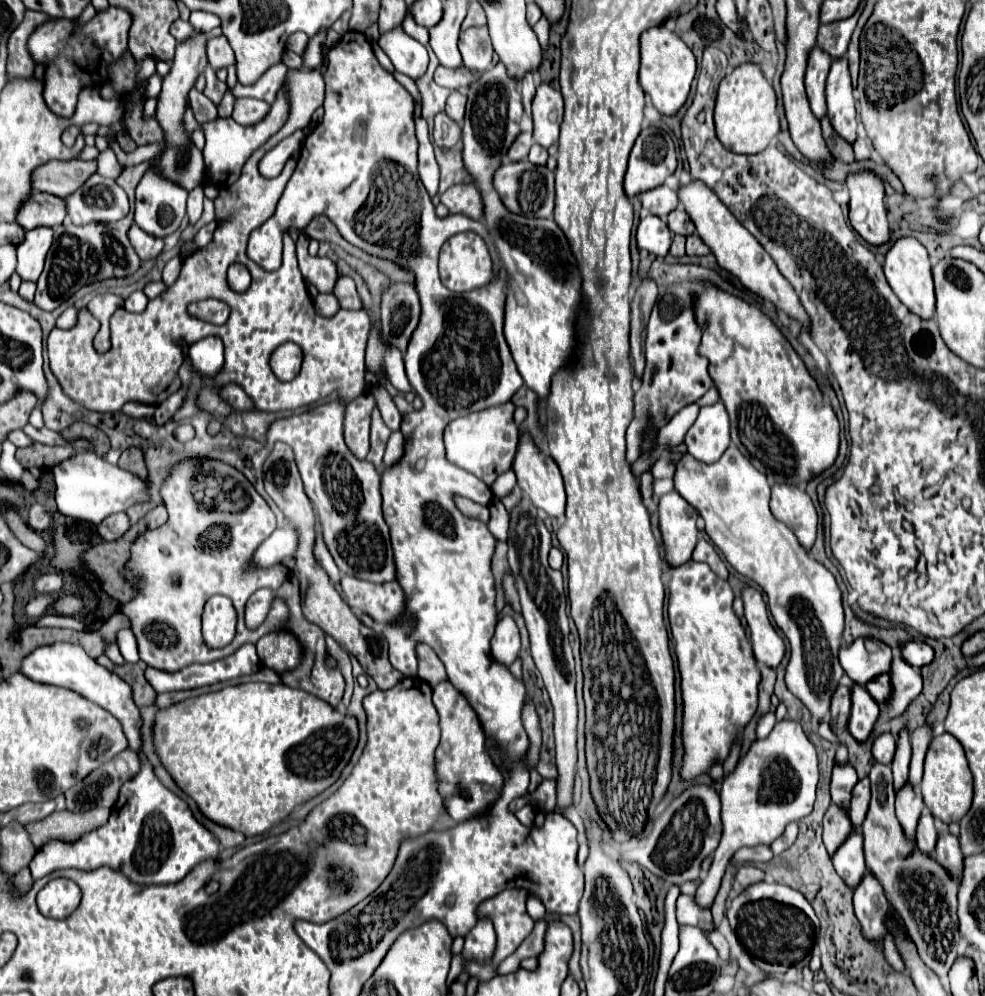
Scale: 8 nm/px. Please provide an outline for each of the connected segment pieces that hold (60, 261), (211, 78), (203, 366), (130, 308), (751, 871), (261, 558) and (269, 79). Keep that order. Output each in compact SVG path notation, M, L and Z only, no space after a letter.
M139 164L139 166L129 166L123 168L121 176L117 178L117 184L127 190L129 198L131 198L131 212L115 222L115 224L87 224L87 226L75 226L69 220L61 226L55 226L55 238L53 238L53 246L47 254L45 260L45 270L37 282L37 292L35 292L35 306L39 306L41 310L55 310L59 308L71 294L75 294L79 288L93 284L93 282L101 282L101 280L109 280L109 278L123 278L123 276L131 276L139 270L141 260L135 254L135 250L131 248L131 242L127 240L127 228L131 228L133 224L133 196L135 196L135 184L139 184L139 180L143 178L143 174L147 172L147 164Z
M210 65L207 66L204 76L206 80L205 96L207 96L215 106L219 106L225 90L227 90L227 84L218 79L216 71L213 70Z
M207 336L197 340L189 346L189 358L193 366L209 376L217 376L217 372L223 368L223 342L217 336Z
M133 292L133 294L125 300L125 306L123 306L123 308L125 308L127 312L139 314L139 312L145 312L147 304L149 304L149 298L147 298L143 292Z
M743 864L737 868L735 872L735 882L733 882L733 894L737 896L739 892L743 892L743 888L747 888L749 884L755 884L755 882L761 882L765 878L765 872L757 866L751 866L751 864Z
M293 526L277 528L255 552L255 564L271 566L281 562L287 556L295 556L295 546L299 546L299 532Z
M275 64L273 68L269 68L257 84L251 84L251 86L243 86L243 84L235 84L233 86L233 94L237 98L257 98L257 100L265 100L265 102L275 102L277 98L277 92L281 90L283 86L283 80L285 80L285 74L287 74L287 66L285 64Z

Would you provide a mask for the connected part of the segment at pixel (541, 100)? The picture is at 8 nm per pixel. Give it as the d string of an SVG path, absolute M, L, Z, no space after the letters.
M539 84L533 98L533 138L543 148L557 144L559 126L563 120L563 98L561 92L549 84Z

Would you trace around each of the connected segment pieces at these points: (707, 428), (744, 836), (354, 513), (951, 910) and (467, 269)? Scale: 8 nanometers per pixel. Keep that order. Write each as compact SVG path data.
M721 402L703 406L685 436L687 452L701 462L715 462L729 446L729 418Z
M781 720L765 740L755 740L745 756L737 762L735 770L723 776L721 782L721 820L723 836L715 850L713 864L697 888L695 900L699 906L711 906L725 874L727 862L743 846L771 844L779 838L789 822L797 822L811 814L817 790L817 754L807 740L803 728L795 720Z
M333 400L303 414L271 422L267 430L267 446L273 446L269 444L271 436L275 442L281 440L293 448L305 492L317 508L325 544L341 572L373 584L385 584L397 580L397 576L389 530L381 514L381 476L371 462L355 458L347 448L343 440L345 406L347 404L341 400Z
M875 762L869 772L871 778L871 806L861 826L865 838L865 862L873 876L885 888L889 904L905 920L913 944L919 948L921 960L941 978L947 976L959 944L957 922L957 888L955 880L929 856L923 856L915 844L903 836L903 828L895 818L895 792L891 768Z
M475 232L455 234L443 244L441 256L439 256L439 274L441 274L443 286L447 286L451 292L467 292L467 290L481 288L483 284L489 284L497 276L493 270L489 248L485 240Z

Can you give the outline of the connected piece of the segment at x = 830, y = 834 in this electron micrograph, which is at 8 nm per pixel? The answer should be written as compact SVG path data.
M831 804L829 810L825 812L825 818L823 818L823 842L825 842L825 848L831 856L847 840L851 830L853 828L851 828L851 820L849 820L847 812L843 812L841 808Z

